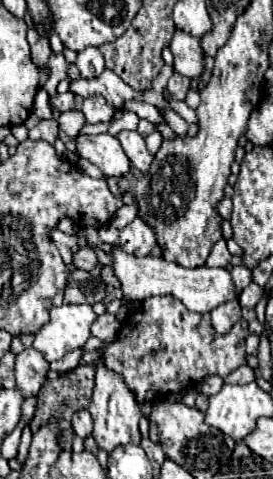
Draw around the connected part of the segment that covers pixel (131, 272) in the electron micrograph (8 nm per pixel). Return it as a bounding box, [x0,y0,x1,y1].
[109,244,237,312]

